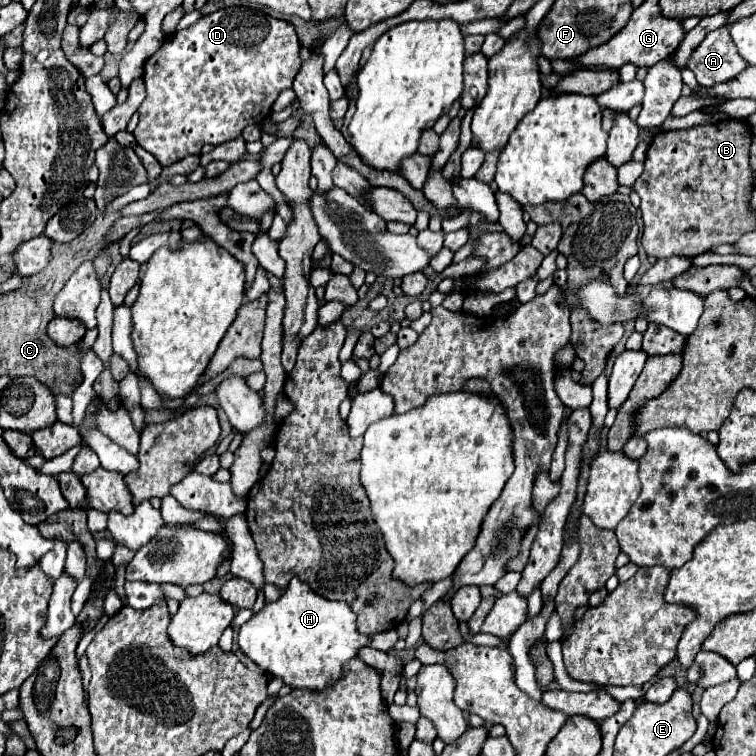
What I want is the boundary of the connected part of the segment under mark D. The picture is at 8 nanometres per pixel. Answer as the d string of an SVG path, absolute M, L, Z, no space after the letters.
M231 6L231 8L223 8L223 10L217 10L213 14L207 14L203 16L199 22L195 22L193 26L185 28L185 30L179 30L175 32L171 38L165 38L165 42L161 44L161 48L145 62L145 68L143 68L143 82L147 86L147 98L143 100L143 104L139 106L139 126L135 128L135 138L137 138L137 144L141 148L145 148L147 152L151 152L159 162L161 166L169 166L189 154L201 154L201 148L205 144L213 144L213 146L219 146L219 144L225 144L237 136L241 136L243 128L249 126L249 124L259 124L261 120L265 120L271 112L271 106L273 102L277 100L277 96L291 88L293 84L293 78L297 74L301 66L301 44L297 40L297 34L295 34L295 28L285 22L285 20L277 20L277 18L271 18L259 10L251 10L247 6Z

